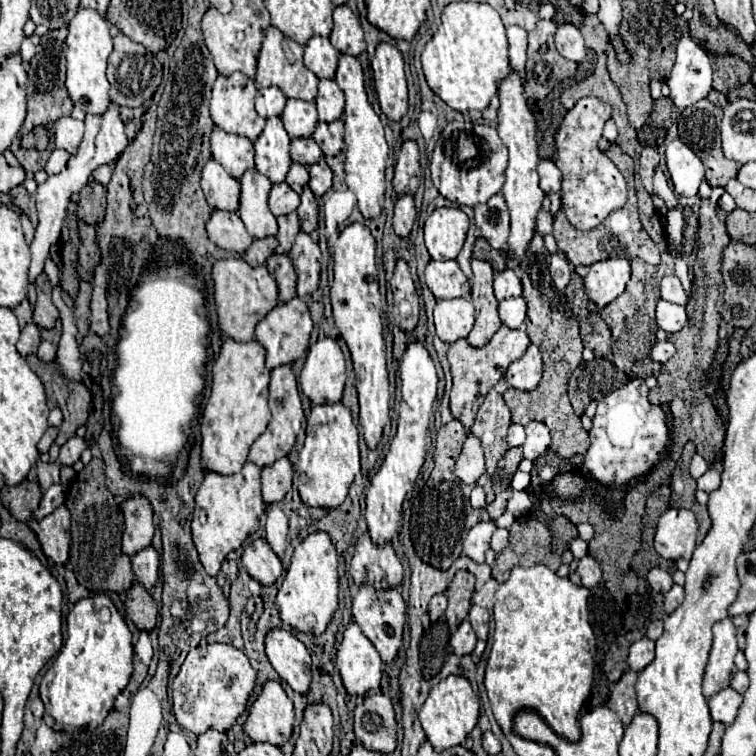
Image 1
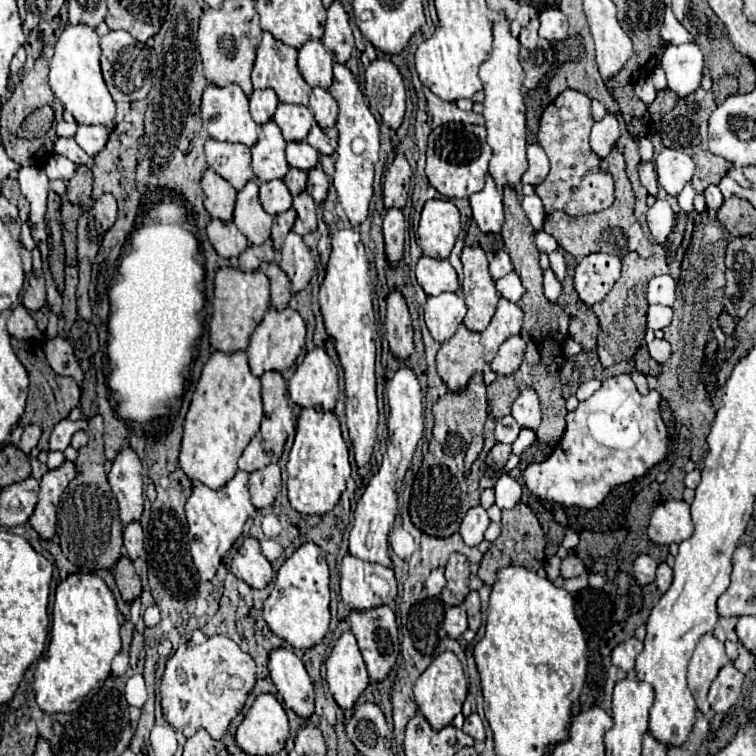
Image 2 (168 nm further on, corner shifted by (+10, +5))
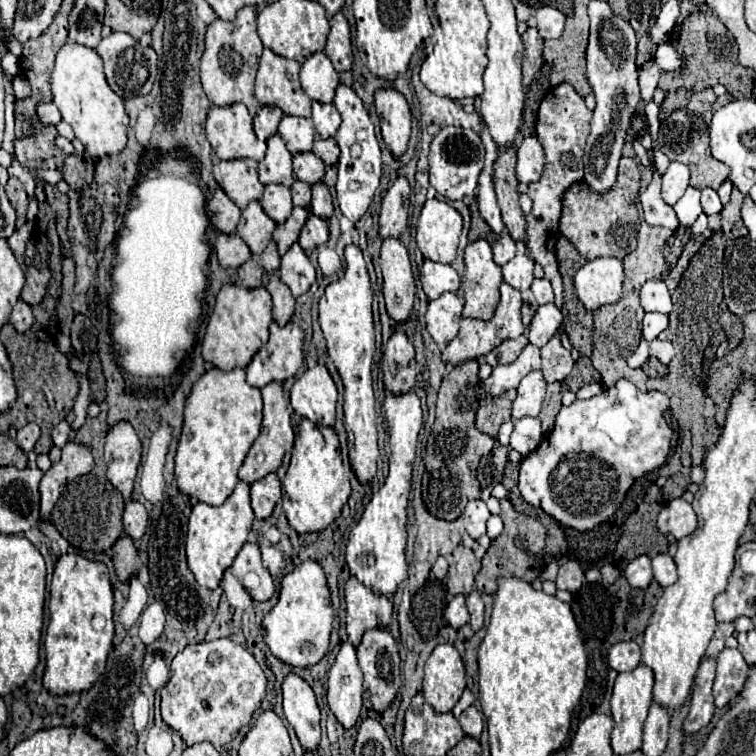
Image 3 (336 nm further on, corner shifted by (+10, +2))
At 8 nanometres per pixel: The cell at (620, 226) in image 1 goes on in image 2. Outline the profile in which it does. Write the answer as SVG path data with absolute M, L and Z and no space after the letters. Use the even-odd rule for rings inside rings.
M613 148L611 154L603 160L603 166L613 174L613 180L615 180L615 202L613 206L609 206L607 210L601 210L597 214L589 214L585 218L577 218L577 220L571 220L567 214L561 214L561 212L553 212L545 218L545 232L551 234L557 244L567 250L569 254L573 254L577 260L593 254L593 252L605 252L605 254L615 254L615 256L625 256L627 252L637 252L641 258L645 258L645 234L639 226L639 222L633 218L633 202L635 202L635 196L633 196L633 190L631 190L631 184L627 180L627 174L625 174L625 158L623 154Z

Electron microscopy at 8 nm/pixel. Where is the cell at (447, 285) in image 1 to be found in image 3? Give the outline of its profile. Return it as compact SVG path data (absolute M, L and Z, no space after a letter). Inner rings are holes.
M425 259L423 267L421 267L421 285L429 299L437 299L439 295L443 295L447 291L455 293L459 289L459 283L461 283L461 279L451 265L443 265L443 263Z

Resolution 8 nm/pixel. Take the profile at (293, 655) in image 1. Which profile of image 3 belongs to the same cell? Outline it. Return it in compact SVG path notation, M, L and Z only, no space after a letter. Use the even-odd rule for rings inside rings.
M289 673L283 681L283 711L289 725L295 729L303 751L317 751L321 729L315 693L301 677L293 673Z

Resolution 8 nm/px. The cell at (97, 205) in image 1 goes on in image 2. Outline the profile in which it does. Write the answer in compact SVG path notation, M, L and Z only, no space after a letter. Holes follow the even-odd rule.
M79 166L75 176L67 184L67 196L75 206L87 206L91 202L93 174L87 166Z

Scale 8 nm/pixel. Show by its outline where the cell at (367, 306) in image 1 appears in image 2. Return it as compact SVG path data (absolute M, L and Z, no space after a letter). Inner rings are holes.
M339 230L331 240L331 256L325 270L325 280L319 290L319 306L325 320L325 330L333 338L345 372L345 410L349 438L355 450L357 466L365 466L377 440L377 394L375 394L375 312L373 312L373 286L369 274L369 260L357 230Z

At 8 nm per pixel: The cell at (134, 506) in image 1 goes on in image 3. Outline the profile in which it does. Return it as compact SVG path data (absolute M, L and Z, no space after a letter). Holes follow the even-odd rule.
M117 421L109 427L105 437L105 463L107 477L123 493L125 499L131 497L133 481L141 461L141 441L127 421Z

